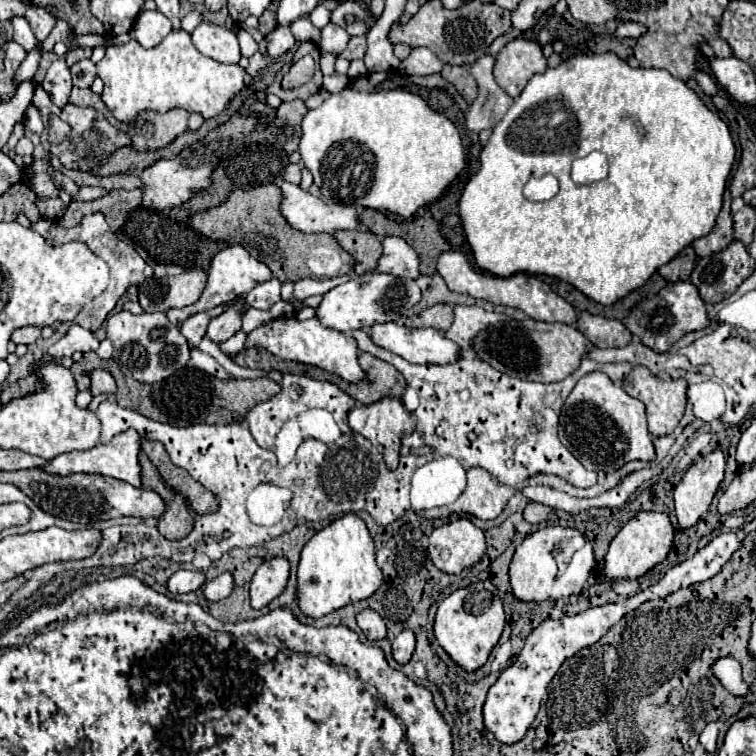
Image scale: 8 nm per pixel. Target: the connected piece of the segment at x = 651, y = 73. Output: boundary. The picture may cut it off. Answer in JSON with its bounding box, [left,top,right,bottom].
[459,53,735,305]

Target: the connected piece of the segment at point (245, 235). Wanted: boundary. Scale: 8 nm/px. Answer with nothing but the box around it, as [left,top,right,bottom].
[191,183,355,281]

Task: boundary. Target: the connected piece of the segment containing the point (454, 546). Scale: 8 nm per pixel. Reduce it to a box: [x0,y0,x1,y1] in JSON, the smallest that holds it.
[427,517,485,575]

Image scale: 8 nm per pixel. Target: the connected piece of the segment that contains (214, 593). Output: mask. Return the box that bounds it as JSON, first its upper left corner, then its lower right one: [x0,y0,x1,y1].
[203,573,233,601]

